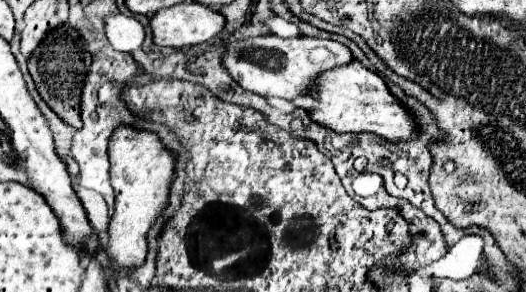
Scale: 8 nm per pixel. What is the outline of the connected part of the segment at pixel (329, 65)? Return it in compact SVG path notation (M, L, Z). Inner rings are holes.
M262 35L254 39L234 41L226 47L224 53L224 65L228 67L228 73L232 75L232 79L236 79L238 85L264 97L282 97L288 101L308 95L316 83L316 77L320 77L322 73L344 67L352 61L354 55L346 45L330 39L312 37L282 39L276 35Z

